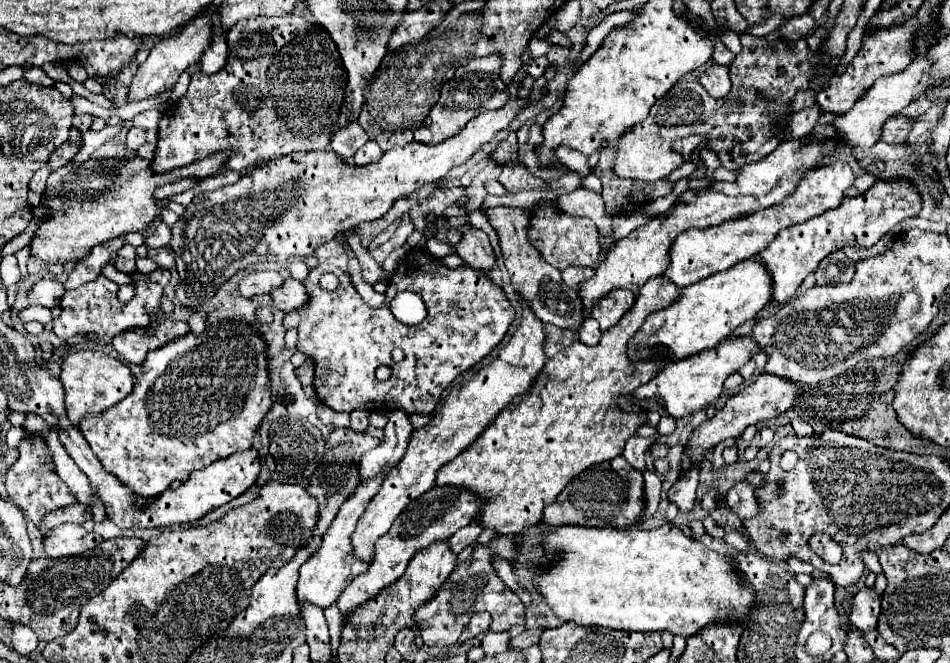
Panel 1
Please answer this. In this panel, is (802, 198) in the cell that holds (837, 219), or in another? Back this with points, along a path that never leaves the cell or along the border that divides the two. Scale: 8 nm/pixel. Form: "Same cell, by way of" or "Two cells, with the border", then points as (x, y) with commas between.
Two cells, with the border (758, 257), (762, 254), (763, 249), (766, 249), (783, 229), (806, 223), (823, 213), (838, 209), (839, 205), (843, 204), (843, 199), (846, 196)

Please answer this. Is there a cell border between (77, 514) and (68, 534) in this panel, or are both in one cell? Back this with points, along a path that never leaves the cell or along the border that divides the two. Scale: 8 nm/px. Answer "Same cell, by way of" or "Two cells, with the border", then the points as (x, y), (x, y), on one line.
Two cells, with the border (43, 538), (45, 538), (55, 527), (58, 527), (59, 525), (64, 525), (67, 523), (82, 524)

